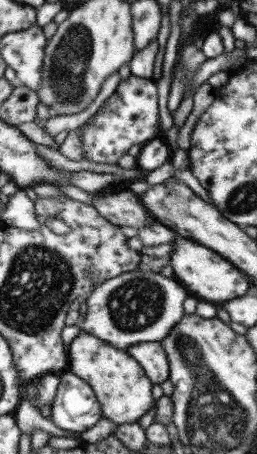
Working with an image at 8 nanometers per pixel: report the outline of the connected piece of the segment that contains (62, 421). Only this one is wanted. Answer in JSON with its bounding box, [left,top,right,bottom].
[49,370,103,434]

